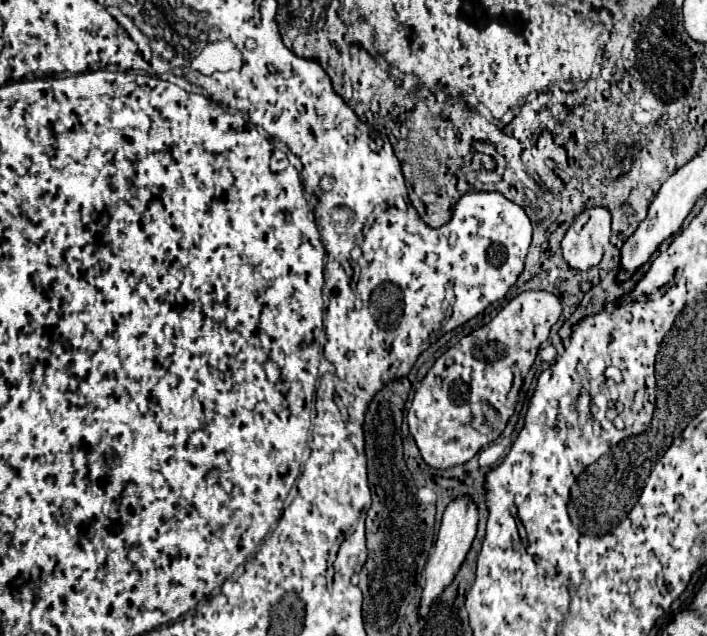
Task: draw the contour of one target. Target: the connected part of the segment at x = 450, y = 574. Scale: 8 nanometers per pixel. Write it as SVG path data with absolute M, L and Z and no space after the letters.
M458 498L458 500L448 504L448 508L442 516L438 540L436 540L434 550L432 550L428 564L426 564L426 584L424 584L424 590L422 590L418 616L426 616L432 608L434 600L440 598L442 592L448 588L448 584L454 580L454 576L460 570L460 566L462 566L470 546L472 546L472 540L476 536L476 524L478 524L478 510L476 510L476 506L472 504L470 498Z

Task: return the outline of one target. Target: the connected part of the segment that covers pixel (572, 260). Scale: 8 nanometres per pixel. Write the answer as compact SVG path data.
M596 206L576 216L562 240L564 260L576 270L588 270L600 264L604 246L610 242L612 216L608 208Z

